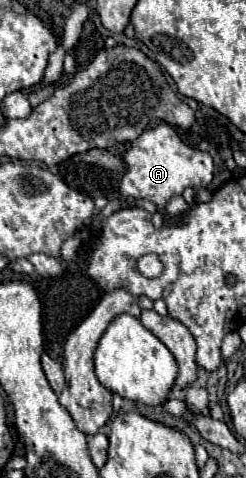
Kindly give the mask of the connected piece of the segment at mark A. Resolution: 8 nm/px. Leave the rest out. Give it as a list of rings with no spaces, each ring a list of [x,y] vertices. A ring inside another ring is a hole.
[[[165,122],[159,123],[153,129],[145,129],[139,135],[139,139],[135,139],[135,143],[131,145],[131,149],[125,155],[125,163],[127,163],[127,173],[121,179],[121,193],[131,195],[131,197],[149,199],[149,201],[157,203],[159,209],[165,209],[165,203],[173,195],[181,195],[183,189],[187,189],[187,187],[207,187],[213,179],[213,159],[211,159],[211,155],[185,145],[181,141],[181,137],[177,135],[177,131]]]

